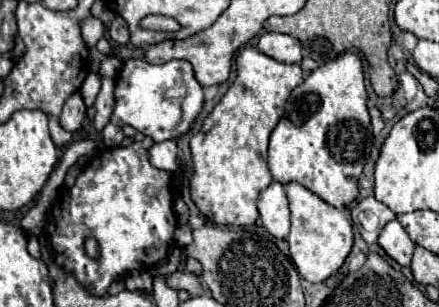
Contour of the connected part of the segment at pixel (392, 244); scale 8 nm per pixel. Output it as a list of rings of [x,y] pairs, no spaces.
[[[392,220],[384,226],[384,230],[378,236],[378,244],[384,248],[384,252],[394,258],[400,266],[410,266],[410,258],[414,252],[414,242],[406,234],[406,230],[400,226],[398,220]]]

